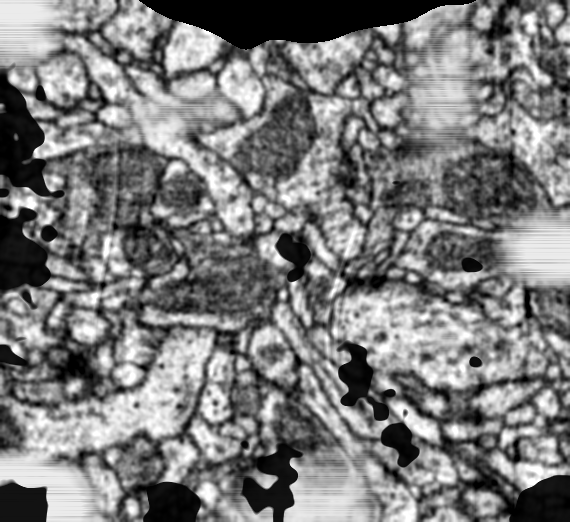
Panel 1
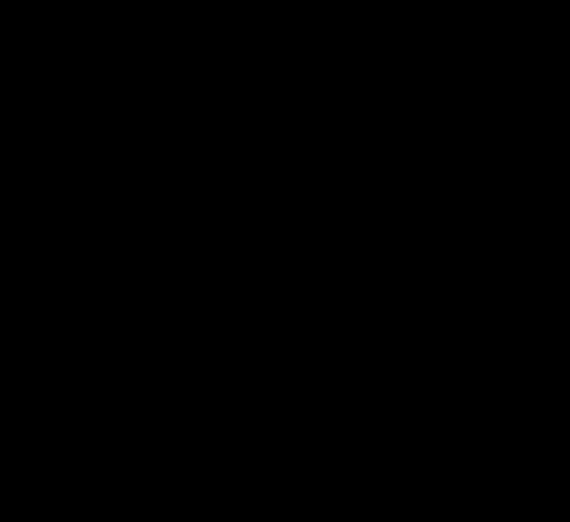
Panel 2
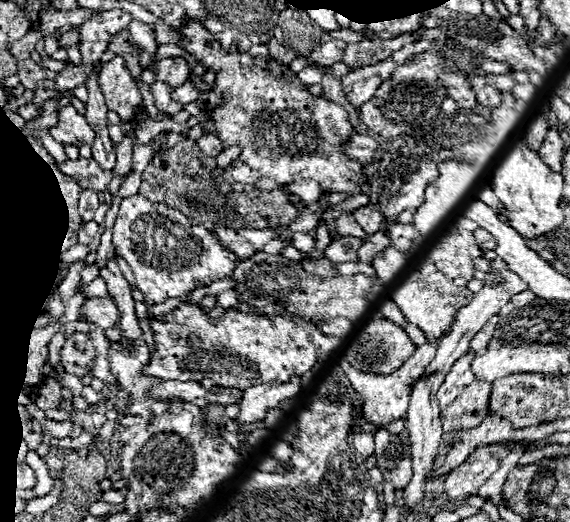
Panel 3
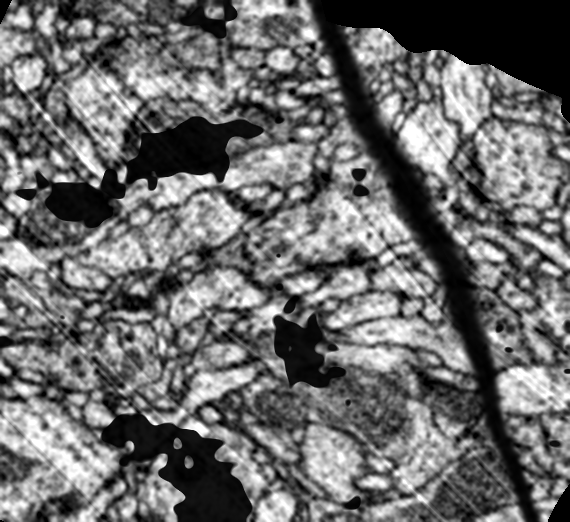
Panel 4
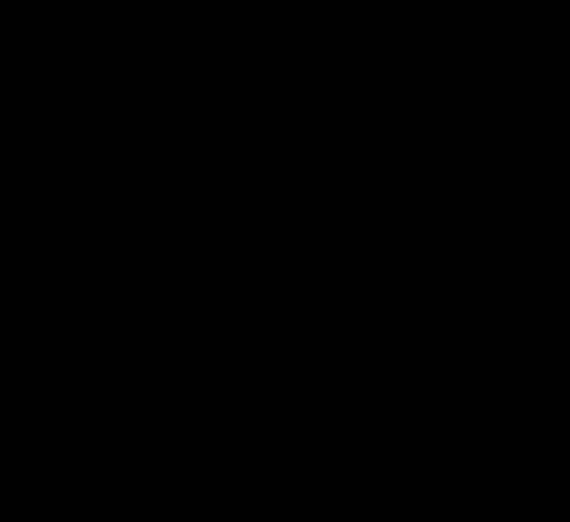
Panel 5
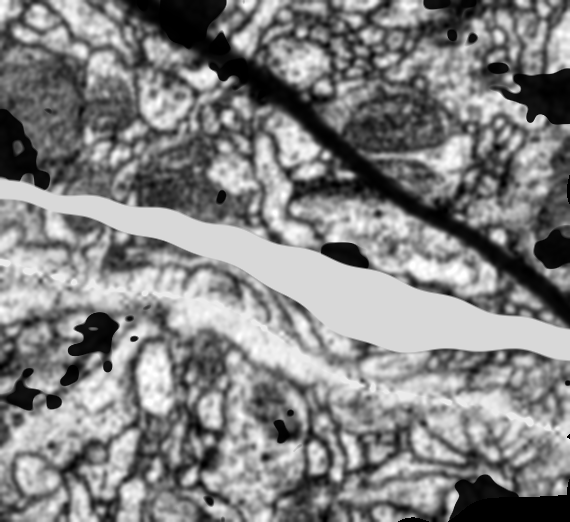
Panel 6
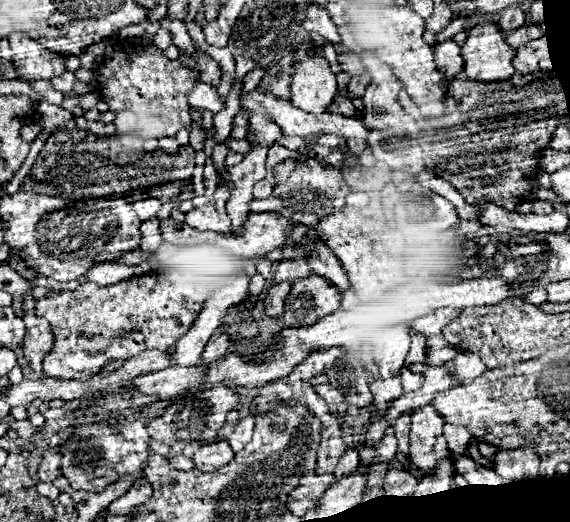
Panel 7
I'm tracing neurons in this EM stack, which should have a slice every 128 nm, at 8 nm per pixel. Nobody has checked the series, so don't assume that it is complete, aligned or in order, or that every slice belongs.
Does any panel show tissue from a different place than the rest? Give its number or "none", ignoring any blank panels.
none

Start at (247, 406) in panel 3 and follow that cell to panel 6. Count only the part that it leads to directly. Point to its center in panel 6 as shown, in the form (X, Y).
(279, 191)

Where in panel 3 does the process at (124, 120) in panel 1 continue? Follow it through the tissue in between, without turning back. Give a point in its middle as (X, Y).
(552, 151)

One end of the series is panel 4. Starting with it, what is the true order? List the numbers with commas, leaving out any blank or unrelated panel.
4, 1, 6, 7, 3

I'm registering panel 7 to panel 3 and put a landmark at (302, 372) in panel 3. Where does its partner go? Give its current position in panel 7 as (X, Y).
(201, 326)

